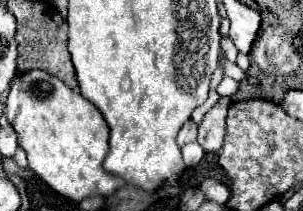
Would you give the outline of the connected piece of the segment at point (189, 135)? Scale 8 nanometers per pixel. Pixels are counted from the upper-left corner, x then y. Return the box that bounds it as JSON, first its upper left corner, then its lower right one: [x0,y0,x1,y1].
[178,120,198,146]

